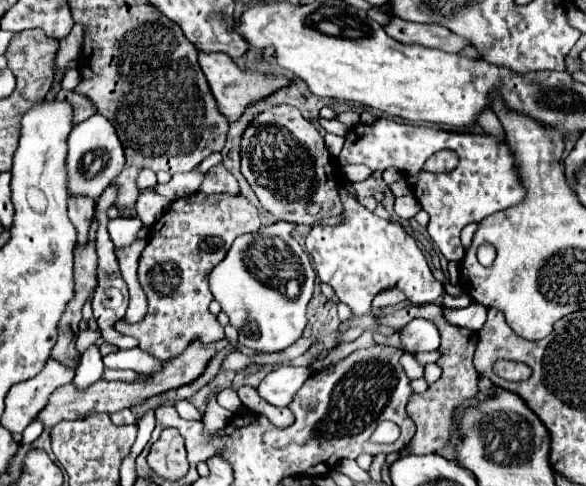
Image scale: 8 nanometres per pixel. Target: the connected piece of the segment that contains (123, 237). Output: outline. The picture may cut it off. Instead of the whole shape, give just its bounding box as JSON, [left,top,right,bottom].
[108,217,142,248]

